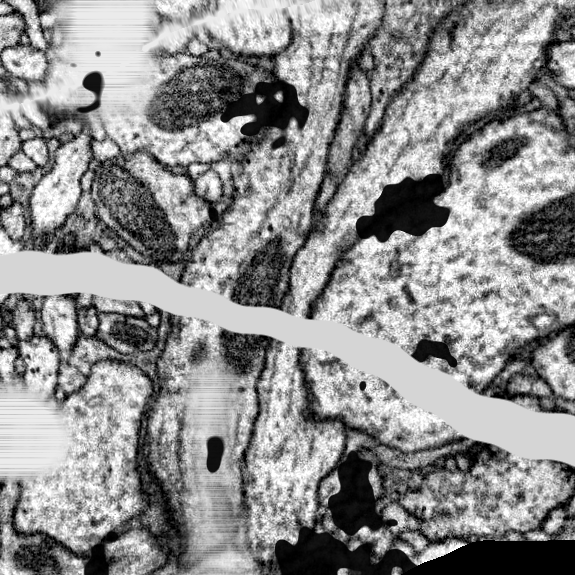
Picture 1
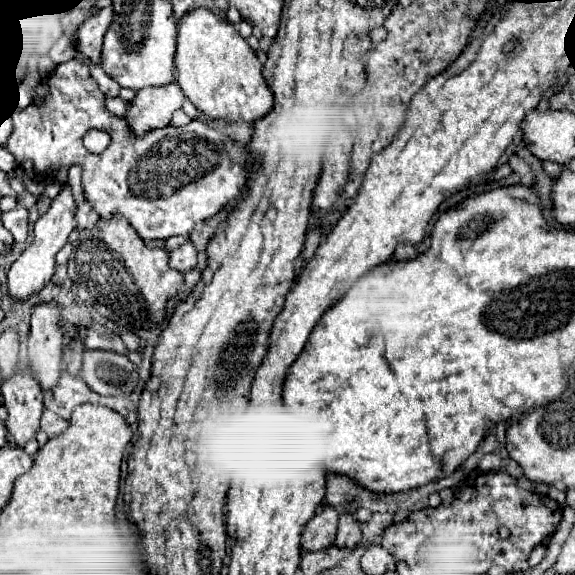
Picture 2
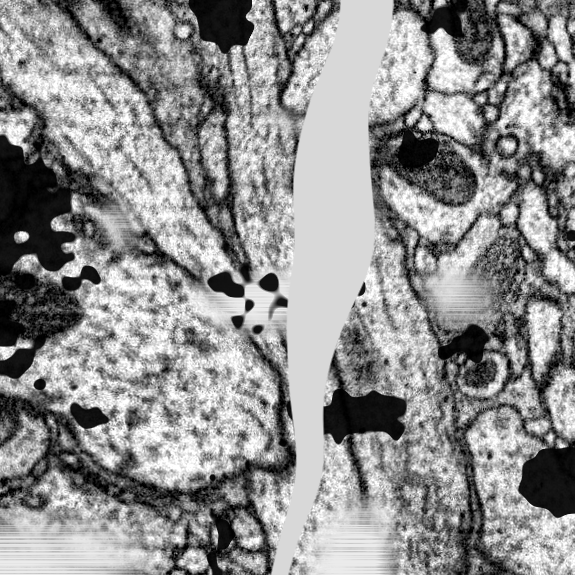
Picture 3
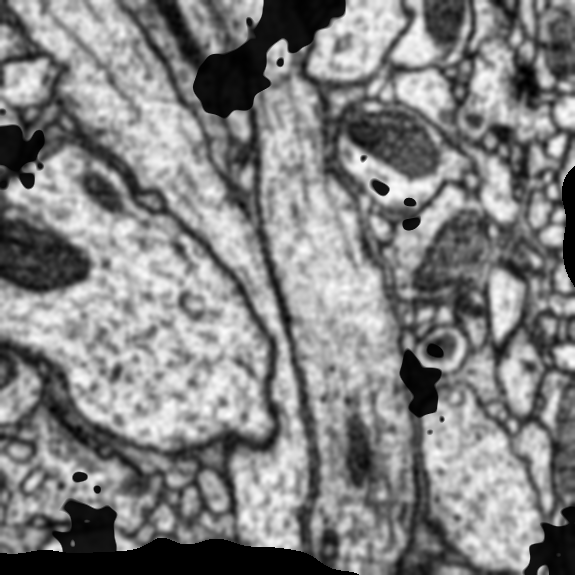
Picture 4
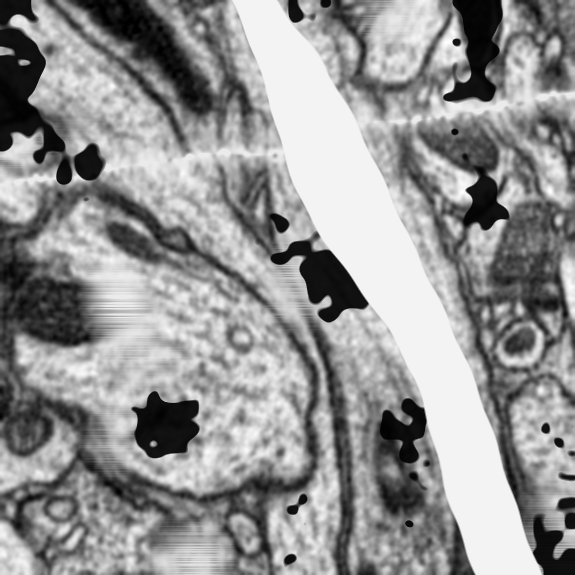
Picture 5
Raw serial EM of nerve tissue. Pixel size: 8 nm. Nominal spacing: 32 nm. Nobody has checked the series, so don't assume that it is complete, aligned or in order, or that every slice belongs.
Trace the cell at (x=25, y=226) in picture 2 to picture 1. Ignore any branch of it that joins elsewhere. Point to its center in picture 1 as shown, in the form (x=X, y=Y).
(x=35, y=149)

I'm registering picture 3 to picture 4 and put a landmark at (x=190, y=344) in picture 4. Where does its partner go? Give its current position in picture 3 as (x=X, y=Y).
(x=204, y=382)

